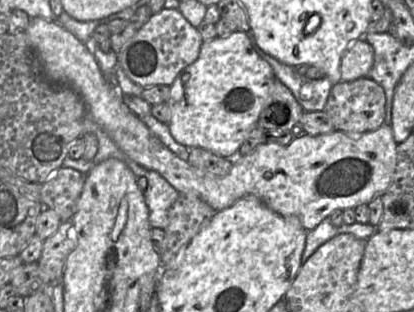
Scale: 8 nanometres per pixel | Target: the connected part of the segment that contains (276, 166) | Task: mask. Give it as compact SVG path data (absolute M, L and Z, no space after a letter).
M42 17L30 19L26 35L35 54L39 71L46 81L55 86L66 86L74 89L82 98L86 115L99 125L115 144L139 165L157 171L179 193L193 193L208 203L215 211L220 211L239 199L253 195L261 200L275 213L289 218L296 218L301 226L309 231L336 209L355 209L361 204L368 204L380 196L390 185L396 167L396 149L390 124L382 124L374 131L362 134L348 134L333 131L329 134L311 136L299 134L294 136L288 145L267 143L258 145L250 154L234 157L229 173L223 177L207 175L192 167L187 160L182 160L170 151L134 114L123 100L123 92L112 86L102 74L94 55L87 45L77 39L70 31L58 22Z

